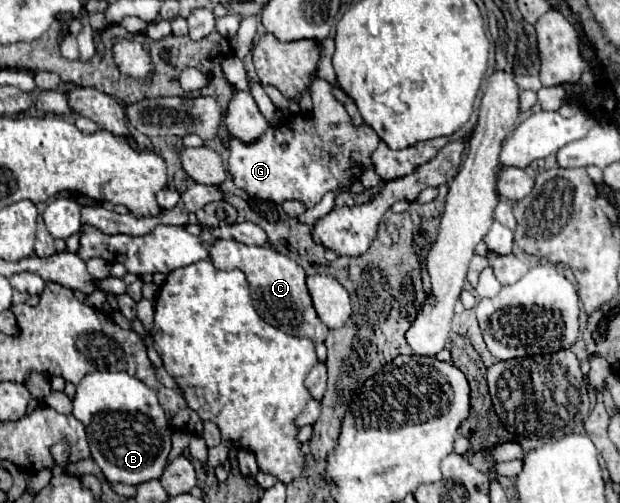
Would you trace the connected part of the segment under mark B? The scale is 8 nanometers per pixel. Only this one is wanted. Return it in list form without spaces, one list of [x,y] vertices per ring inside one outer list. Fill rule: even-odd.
[[[126,371],[88,373],[74,395],[74,417],[84,421],[92,459],[110,483],[140,485],[160,479],[172,449],[172,431],[154,389]]]

